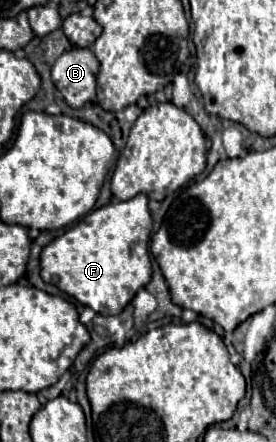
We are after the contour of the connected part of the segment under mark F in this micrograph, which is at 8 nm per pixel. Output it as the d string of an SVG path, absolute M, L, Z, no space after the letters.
M142 193L128 201L116 201L94 209L42 249L42 279L82 305L92 307L98 315L118 315L132 301L136 291L150 281L150 231L152 217L148 211L148 197Z

